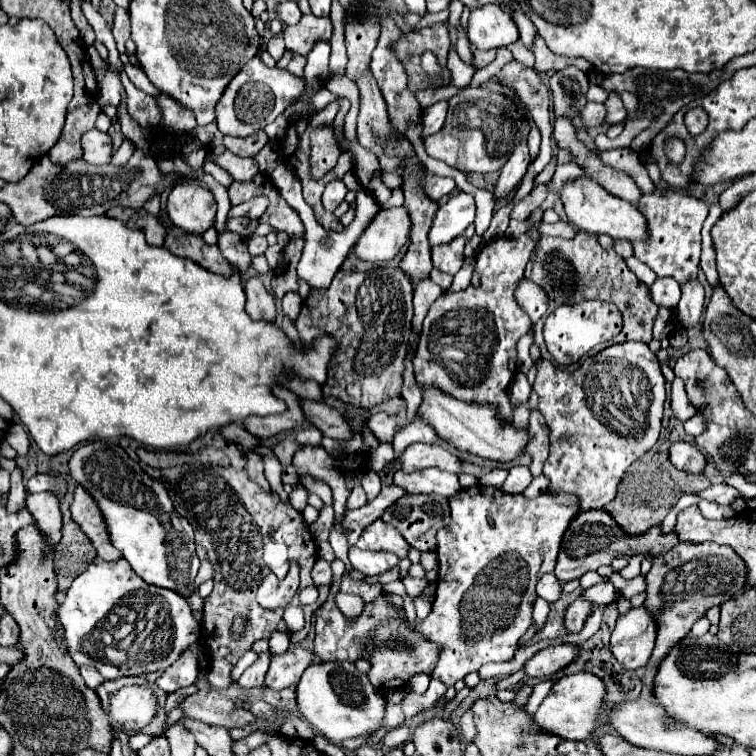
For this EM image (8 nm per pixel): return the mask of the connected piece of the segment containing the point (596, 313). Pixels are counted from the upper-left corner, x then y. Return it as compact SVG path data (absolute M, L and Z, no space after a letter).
M583 301L557 307L545 321L543 336L553 360L559 365L571 365L595 345L611 341L621 331L621 327L621 313L615 305L603 301Z

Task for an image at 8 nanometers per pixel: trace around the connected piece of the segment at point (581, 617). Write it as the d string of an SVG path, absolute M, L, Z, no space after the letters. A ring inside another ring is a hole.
M577 599L573 601L569 607L567 607L567 613L565 613L565 627L569 633L579 633L587 621L587 617L591 615L593 611L593 603L587 601L587 599Z

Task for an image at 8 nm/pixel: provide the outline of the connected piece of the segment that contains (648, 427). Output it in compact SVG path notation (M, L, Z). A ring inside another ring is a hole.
M625 341L587 357L573 373L561 371L551 361L539 359L533 389L539 395L539 411L547 421L551 439L551 453L543 465L543 475L551 481L549 491L575 493L581 499L581 511L605 507L615 499L619 481L629 465L657 443L665 403L665 379L657 355L647 343Z

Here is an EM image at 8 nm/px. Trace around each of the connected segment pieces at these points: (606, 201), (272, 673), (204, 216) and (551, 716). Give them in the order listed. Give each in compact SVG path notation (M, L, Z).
M577 177L577 179L569 181L567 185L563 185L561 203L563 203L563 209L569 217L569 223L577 225L585 233L591 233L591 235L607 233L613 239L627 239L627 241L647 237L645 217L639 213L639 209L635 205L631 205L629 201L613 197L601 185L597 185L595 181L587 179L587 177Z
M295 645L283 655L271 655L271 667L265 677L265 687L279 691L283 687L297 685L297 679L301 677L305 667L319 661L321 659L317 659L317 655L303 645Z
M183 181L179 183L167 199L167 215L185 233L203 235L215 223L215 199L213 193L199 185Z
M583 671L583 673L561 677L559 681L555 681L551 693L545 697L545 701L535 711L533 721L537 723L537 727L541 731L557 735L561 739L587 741L591 737L591 733L595 731L597 717L601 715L601 709L603 709L601 699L603 699L603 695L605 695L603 681L599 677L595 677L593 673Z

